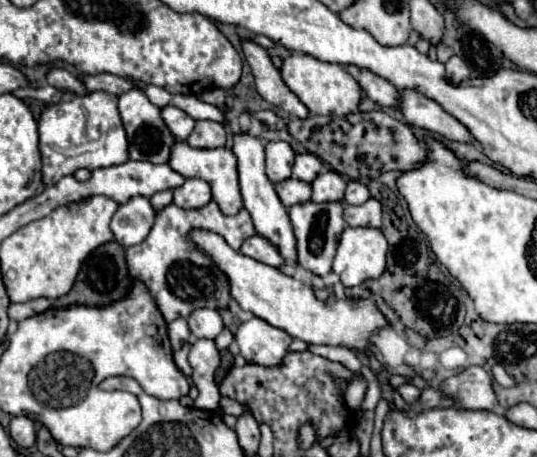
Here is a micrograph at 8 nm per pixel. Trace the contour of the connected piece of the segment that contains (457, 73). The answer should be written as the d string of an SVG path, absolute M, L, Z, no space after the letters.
M454 55L448 63L446 63L446 77L452 81L452 83L460 83L464 79L470 77L470 67L466 65L466 61L458 55Z

